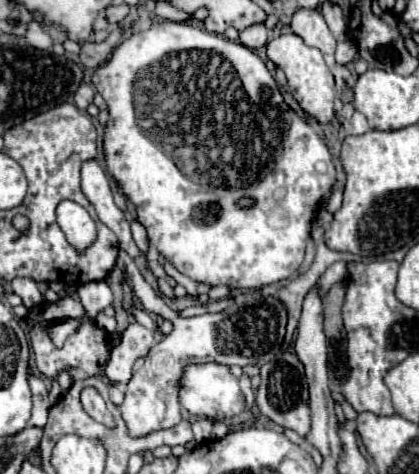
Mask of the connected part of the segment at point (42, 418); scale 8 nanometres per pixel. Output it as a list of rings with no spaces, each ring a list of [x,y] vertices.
[[[30,376],[30,388],[32,388],[32,418],[28,422],[28,426],[38,426],[44,428],[48,422],[48,412],[52,408],[50,400],[48,400],[48,388],[42,382],[42,378],[34,378]]]

